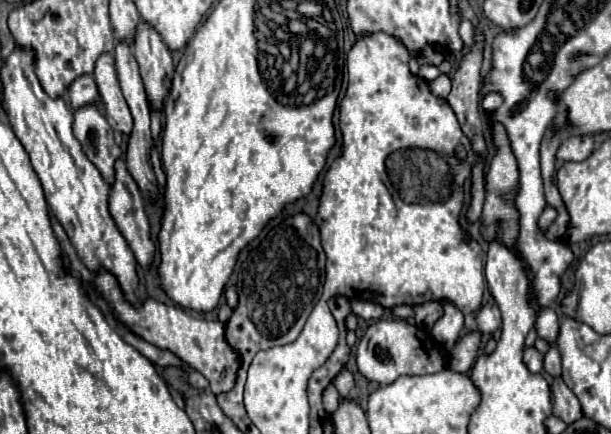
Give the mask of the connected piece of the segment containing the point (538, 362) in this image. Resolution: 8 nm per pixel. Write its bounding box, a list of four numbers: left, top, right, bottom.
[524,347,542,373]

